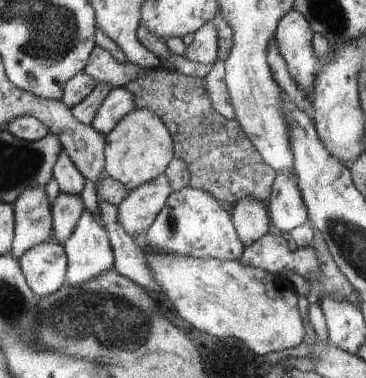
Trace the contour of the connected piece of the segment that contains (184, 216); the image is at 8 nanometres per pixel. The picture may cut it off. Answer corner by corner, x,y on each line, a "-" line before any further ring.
189,186
171,191
163,208
144,232
143,245
160,253
222,261
239,261
244,249
244,244
232,225
230,214
208,192

